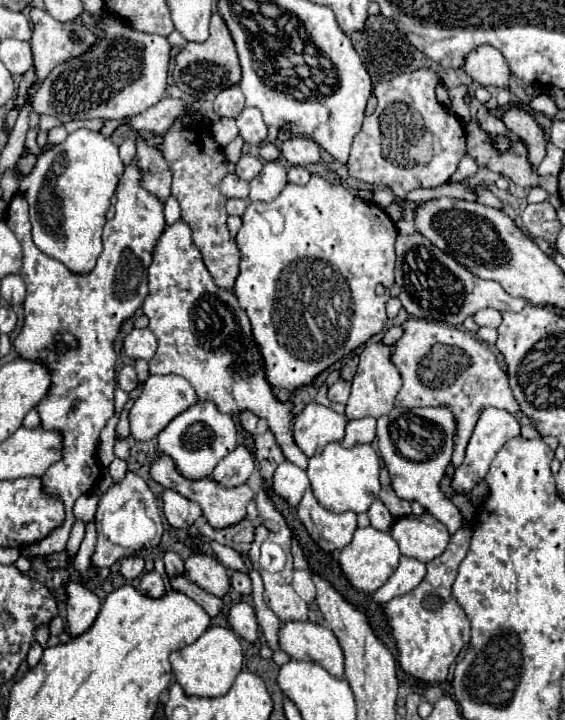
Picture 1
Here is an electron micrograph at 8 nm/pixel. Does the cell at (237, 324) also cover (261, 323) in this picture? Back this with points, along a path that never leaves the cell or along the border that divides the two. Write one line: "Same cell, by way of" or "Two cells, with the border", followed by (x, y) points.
Two cells, with the border (233, 290), (236, 293), (240, 306), (246, 311), (250, 319), (252, 334), (259, 344), (259, 349), (264, 359), (267, 378)

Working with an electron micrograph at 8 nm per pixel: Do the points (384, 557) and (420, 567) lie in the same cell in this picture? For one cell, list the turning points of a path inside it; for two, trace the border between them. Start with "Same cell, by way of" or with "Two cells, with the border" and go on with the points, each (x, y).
Two cells, with the border (372, 595), (396, 571), (401, 555)

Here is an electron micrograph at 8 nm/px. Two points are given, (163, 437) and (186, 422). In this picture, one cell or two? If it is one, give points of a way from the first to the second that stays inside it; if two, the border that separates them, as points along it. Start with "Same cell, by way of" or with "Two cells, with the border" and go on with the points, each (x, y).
Same cell, by way of (174, 431)

